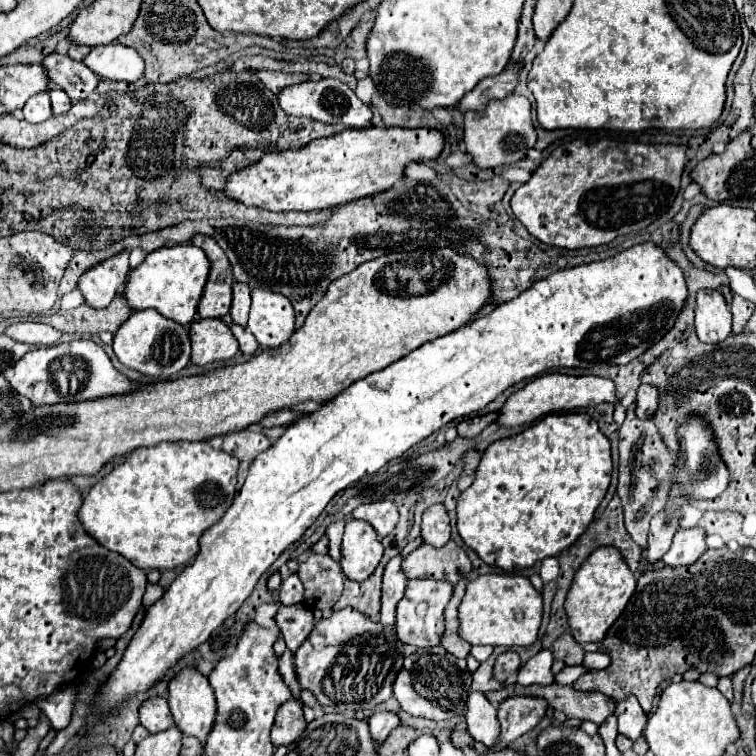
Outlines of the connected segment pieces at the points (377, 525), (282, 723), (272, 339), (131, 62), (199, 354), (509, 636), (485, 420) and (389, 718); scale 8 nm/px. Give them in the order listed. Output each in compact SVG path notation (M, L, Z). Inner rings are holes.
M371 502L371 504L361 504L361 506L357 506L355 510L353 510L353 514L351 514L355 520L365 520L365 522L369 522L375 530L377 530L377 534L383 538L383 536L387 536L393 528L395 528L395 524L397 524L397 520L399 520L399 512L397 512L397 506L393 504L393 502Z
M289 698L275 716L275 724L271 730L271 742L275 746L287 746L293 740L301 736L305 730L305 718L303 718L303 708L297 698Z
M255 288L251 292L249 330L261 348L279 348L295 332L295 314L291 302L277 292Z
M123 44L95 46L83 58L83 64L91 68L99 78L135 82L143 74L143 62L139 54Z
M199 320L191 324L191 362L205 366L217 360L229 360L239 352L237 340L221 320Z
M483 574L473 578L467 584L465 598L459 606L461 620L461 638L471 644L489 644L489 646L513 646L513 642L525 642L525 638L539 638L539 626L543 616L543 598L531 586L529 578L519 574Z
M489 412L489 414L483 414L483 416L475 416L475 418L467 418L463 422L457 424L457 432L459 436L463 438L475 438L479 436L489 424L493 424L497 420L499 412Z
M375 710L373 716L369 718L369 730L371 730L371 736L377 740L377 742L383 742L391 730L395 730L397 726L401 724L399 716L389 712L389 710Z

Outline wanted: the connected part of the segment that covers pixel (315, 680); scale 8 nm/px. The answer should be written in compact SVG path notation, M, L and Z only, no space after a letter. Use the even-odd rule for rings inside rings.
M347 606L319 620L307 642L295 652L297 680L331 712L355 714L357 710L375 708L393 696L393 682L405 658L403 646L395 626L381 626Z

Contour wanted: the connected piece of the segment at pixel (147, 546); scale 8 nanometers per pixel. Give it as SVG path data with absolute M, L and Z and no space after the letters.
M161 442L157 448L143 448L127 454L111 474L89 490L77 516L81 524L85 524L85 530L97 538L97 542L113 552L123 554L129 558L129 562L143 570L169 570L185 566L197 556L201 534L213 526L233 502L237 470L237 458L225 454L223 450L211 448L207 442Z

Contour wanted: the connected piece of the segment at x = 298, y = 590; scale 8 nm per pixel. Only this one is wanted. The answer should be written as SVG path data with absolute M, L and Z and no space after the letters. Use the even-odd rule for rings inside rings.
M291 574L287 580L283 580L281 588L279 588L279 598L281 598L281 604L285 606L293 606L293 604L299 604L303 602L303 584L301 580L297 578L297 574Z

